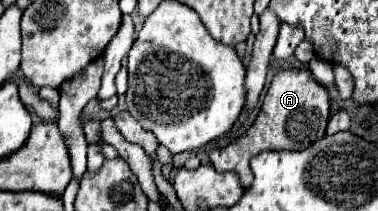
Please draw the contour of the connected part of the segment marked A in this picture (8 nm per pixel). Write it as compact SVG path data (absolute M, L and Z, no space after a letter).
M297 69L279 71L267 89L263 107L255 123L237 141L229 143L223 149L211 151L211 163L219 173L227 173L227 171L237 173L241 187L247 189L253 181L253 175L249 169L251 157L255 157L261 151L307 149L311 143L315 143L325 135L327 119L329 119L329 95L325 87L319 85L309 71L297 71Z

